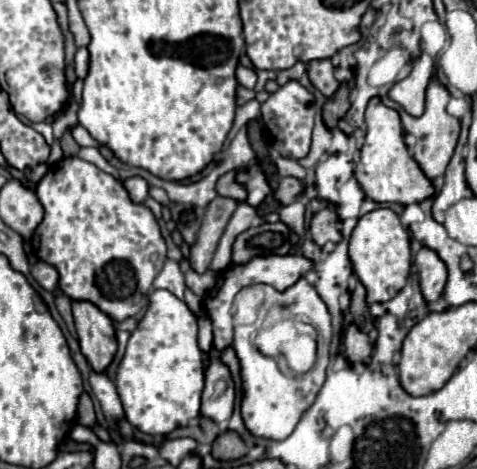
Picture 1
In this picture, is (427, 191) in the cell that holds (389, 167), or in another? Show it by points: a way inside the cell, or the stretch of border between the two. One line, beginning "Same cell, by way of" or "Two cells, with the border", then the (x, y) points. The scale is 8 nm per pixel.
Same cell, by way of (407, 185)

